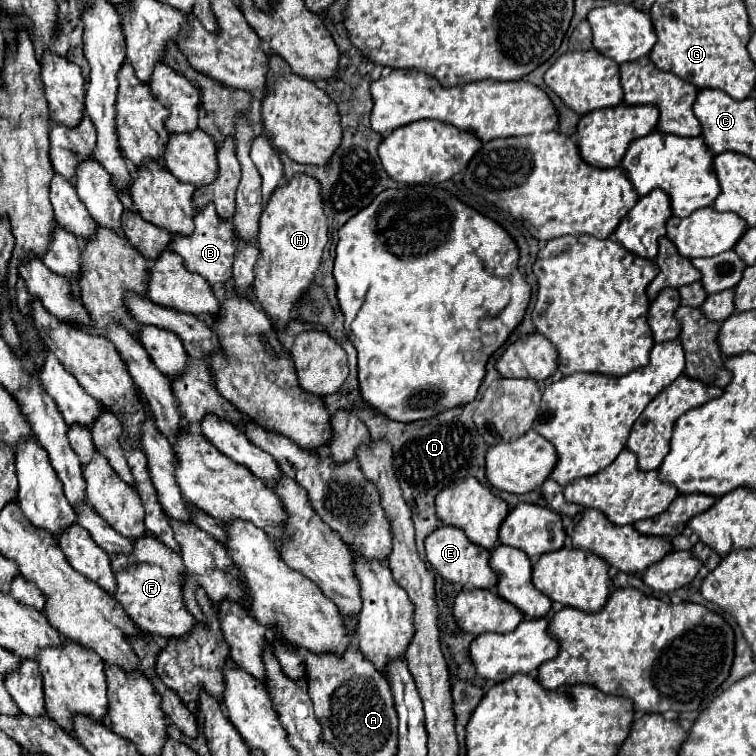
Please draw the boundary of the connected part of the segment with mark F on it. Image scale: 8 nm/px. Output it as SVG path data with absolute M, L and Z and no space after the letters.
M146 534L134 540L134 552L130 556L112 558L112 568L118 582L118 590L114 596L142 632L160 634L162 638L186 636L192 632L196 622L182 598L186 568L176 552L164 546L158 538Z

